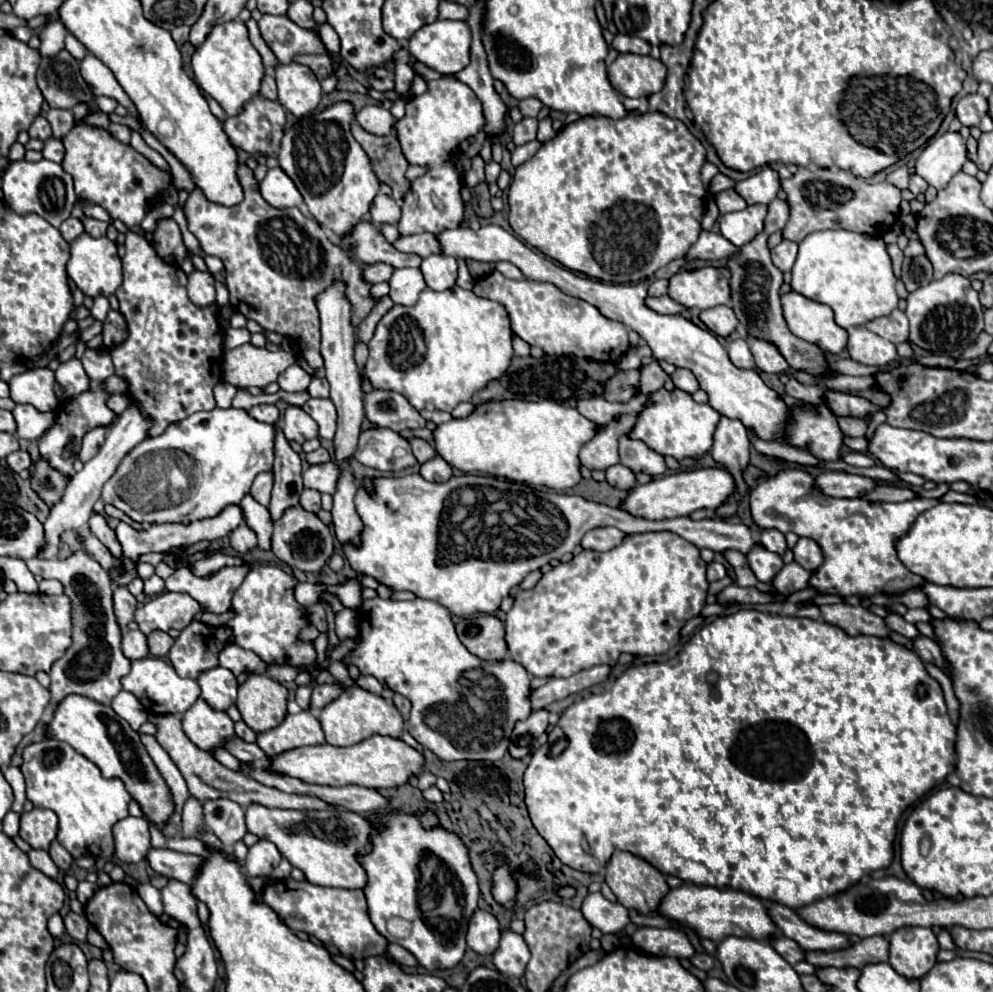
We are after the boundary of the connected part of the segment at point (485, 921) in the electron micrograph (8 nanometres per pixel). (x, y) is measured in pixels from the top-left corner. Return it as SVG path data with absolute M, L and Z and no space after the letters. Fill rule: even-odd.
M477 910L467 928L467 946L477 954L493 954L501 940L501 928L493 914Z

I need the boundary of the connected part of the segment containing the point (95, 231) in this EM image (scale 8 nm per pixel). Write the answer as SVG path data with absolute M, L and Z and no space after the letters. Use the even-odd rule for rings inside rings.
M83 216L81 218L83 226L85 226L85 232L91 234L91 236L105 236L105 230L107 230L107 222L101 222L101 220L95 220L95 218L89 218L89 216Z

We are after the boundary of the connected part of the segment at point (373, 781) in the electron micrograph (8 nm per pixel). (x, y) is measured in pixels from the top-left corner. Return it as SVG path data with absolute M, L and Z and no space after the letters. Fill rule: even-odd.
M371 736L359 744L337 748L329 744L319 746L301 746L277 756L267 756L269 770L275 774L285 774L291 778L299 778L307 784L321 784L321 786L367 786L367 788L393 788L401 786L409 780L411 774L419 774L423 768L423 754L413 750L399 738L389 736Z

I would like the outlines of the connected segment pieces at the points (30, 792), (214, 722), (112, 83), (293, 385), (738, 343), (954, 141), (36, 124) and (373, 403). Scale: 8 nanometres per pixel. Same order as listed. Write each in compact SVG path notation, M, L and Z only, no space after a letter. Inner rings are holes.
M41 740L27 746L23 752L21 772L27 782L27 798L33 802L33 806L49 808L57 814L57 842L69 850L73 858L83 854L97 858L113 854L111 828L117 820L129 814L127 804L131 802L131 796L119 778L103 778L91 760L61 740Z
M199 698L183 714L183 732L193 744L203 750L223 746L227 738L235 736L233 720L227 716L227 712L213 710L203 698Z
M87 54L87 56L81 60L81 76L83 76L85 82L91 86L91 90L93 90L95 96L115 98L115 100L117 100L121 106L125 106L131 114L137 114L133 102L131 102L129 96L123 92L123 88L121 88L119 82L115 80L113 72L111 72L99 58L95 58L93 54Z
M299 364L289 366L289 368L287 368L285 372L281 372L279 378L277 378L279 388L285 390L285 392L303 392L303 390L307 390L309 382L311 382L311 376L309 376Z
M741 338L729 342L729 348L727 348L727 354L729 354L729 360L739 366L739 368L755 368L755 362L753 362L753 354L749 350L749 344Z
M945 132L931 140L917 158L917 174L925 178L933 188L941 190L967 162L965 140L959 132Z
M39 114L35 120L33 120L33 124L29 126L29 136L31 138L37 138L37 140L47 140L49 136L51 136L51 126L49 126L49 122L47 122L47 118L43 116L43 114Z
M373 390L365 394L365 414L375 426L391 428L395 432L425 426L421 414L401 394L389 390Z

